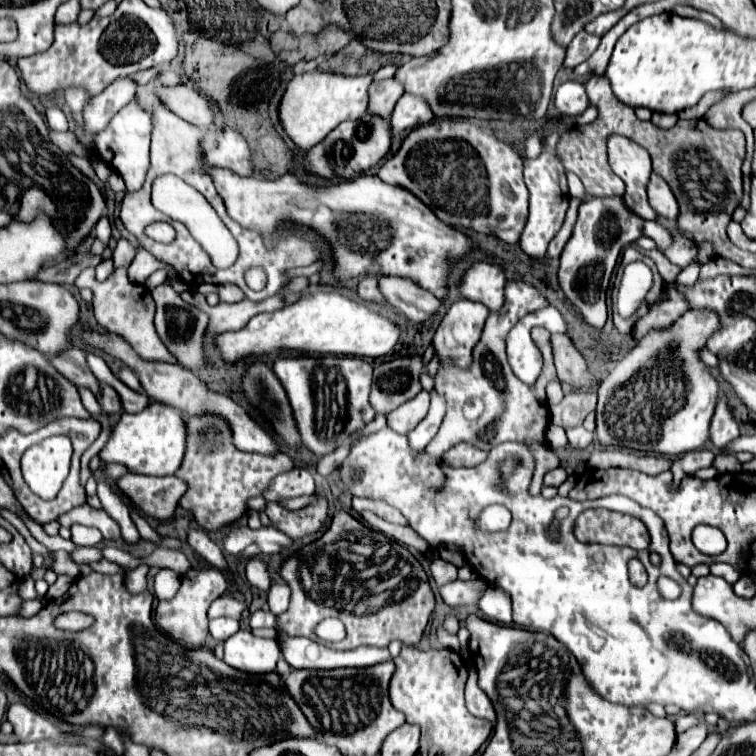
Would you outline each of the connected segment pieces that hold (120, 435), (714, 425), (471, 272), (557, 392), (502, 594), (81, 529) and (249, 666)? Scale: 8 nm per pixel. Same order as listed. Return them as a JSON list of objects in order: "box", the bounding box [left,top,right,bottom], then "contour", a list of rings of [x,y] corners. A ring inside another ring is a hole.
[{"box":[99,402,187,476],"contour":[[[149,402],[149,406],[137,414],[121,414],[121,420],[115,424],[113,434],[99,458],[105,462],[119,462],[135,474],[169,476],[179,470],[185,456],[185,446],[187,428],[183,414],[163,402]]]},{"box":[711,394,739,448],"contour":[[[723,394],[717,402],[717,410],[711,422],[711,442],[717,448],[725,448],[727,442],[733,442],[735,438],[739,438],[739,424],[733,416],[733,408],[729,404],[729,398]]]},{"box":[459,260,503,312],"contour":[[[479,260],[465,270],[459,282],[459,292],[469,300],[483,302],[491,312],[497,312],[503,306],[503,286],[503,268],[499,264]]]},{"box":[547,380,563,404],"contour":[[[559,380],[549,382],[549,386],[547,386],[547,400],[549,400],[551,404],[555,404],[555,402],[561,402],[561,398],[563,398],[563,390],[561,390]]]},{"box":[479,586,513,626],"contour":[[[489,586],[485,594],[479,600],[479,608],[485,614],[487,620],[511,626],[513,624],[513,612],[511,612],[511,598],[505,590],[497,586]]]},{"box":[71,524,103,546],"contour":[[[75,524],[75,526],[71,526],[71,540],[77,546],[99,546],[103,536],[101,536],[101,532],[97,528]]]},{"box":[223,630,281,674],"contour":[[[239,630],[225,640],[223,660],[241,672],[265,674],[273,672],[281,656],[277,640],[265,640],[253,636],[249,630]]]}]

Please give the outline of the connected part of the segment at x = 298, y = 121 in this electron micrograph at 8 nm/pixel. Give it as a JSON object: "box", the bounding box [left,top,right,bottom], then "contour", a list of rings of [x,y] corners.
{"box":[279,70,373,150],"contour":[[[319,70],[295,74],[279,106],[279,118],[283,130],[299,148],[311,150],[333,128],[337,128],[337,124],[341,124],[343,120],[357,120],[367,112],[371,82],[373,82],[373,74],[345,76],[345,74],[319,72]]]}

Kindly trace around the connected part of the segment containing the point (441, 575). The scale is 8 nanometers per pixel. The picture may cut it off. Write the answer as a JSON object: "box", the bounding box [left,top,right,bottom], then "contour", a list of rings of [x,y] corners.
{"box":[431,558,457,586],"contour":[[[435,558],[435,560],[431,560],[431,576],[437,582],[437,586],[443,586],[447,582],[457,580],[457,568],[441,558]]]}

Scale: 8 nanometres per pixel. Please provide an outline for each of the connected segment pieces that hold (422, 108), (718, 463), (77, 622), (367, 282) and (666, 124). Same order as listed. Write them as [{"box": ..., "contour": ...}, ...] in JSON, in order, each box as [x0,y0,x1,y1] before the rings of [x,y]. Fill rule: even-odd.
[{"box":[391,94,435,132],"contour":[[[403,94],[391,114],[393,132],[403,132],[405,128],[415,128],[419,124],[427,124],[435,118],[429,102],[425,98],[417,98],[413,94]]]},{"box":[712,455,742,473],"contour":[[[717,455],[712,466],[720,473],[735,472],[742,469],[734,455]]]},{"box":[57,612,93,632],"contour":[[[67,612],[67,614],[63,614],[63,618],[57,620],[57,628],[77,632],[77,630],[89,628],[91,622],[93,622],[93,618],[87,616],[87,614],[81,614],[81,612]]]},{"box":[357,276,387,304],"contour":[[[363,276],[361,282],[359,282],[359,288],[357,288],[361,300],[371,300],[371,302],[381,302],[381,304],[387,304],[385,298],[381,296],[379,288],[377,288],[377,278],[375,276]]]},{"box":[651,112,679,129],"contour":[[[653,112],[653,118],[651,118],[655,125],[660,128],[669,129],[673,127],[679,120],[678,115],[675,114],[666,114],[661,112]]]}]

